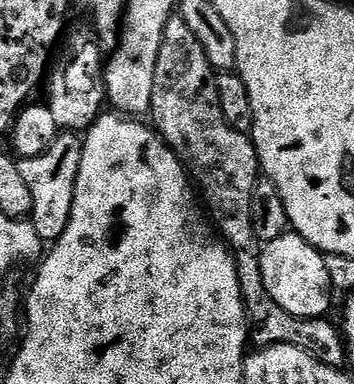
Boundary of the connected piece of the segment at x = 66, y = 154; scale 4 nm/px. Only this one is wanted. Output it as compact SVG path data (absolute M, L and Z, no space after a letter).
M72 132L57 135L46 152L18 164L18 170L28 185L33 198L30 215L32 225L42 242L53 243L65 232L72 213L73 191L76 188L78 170L81 164L83 141Z

